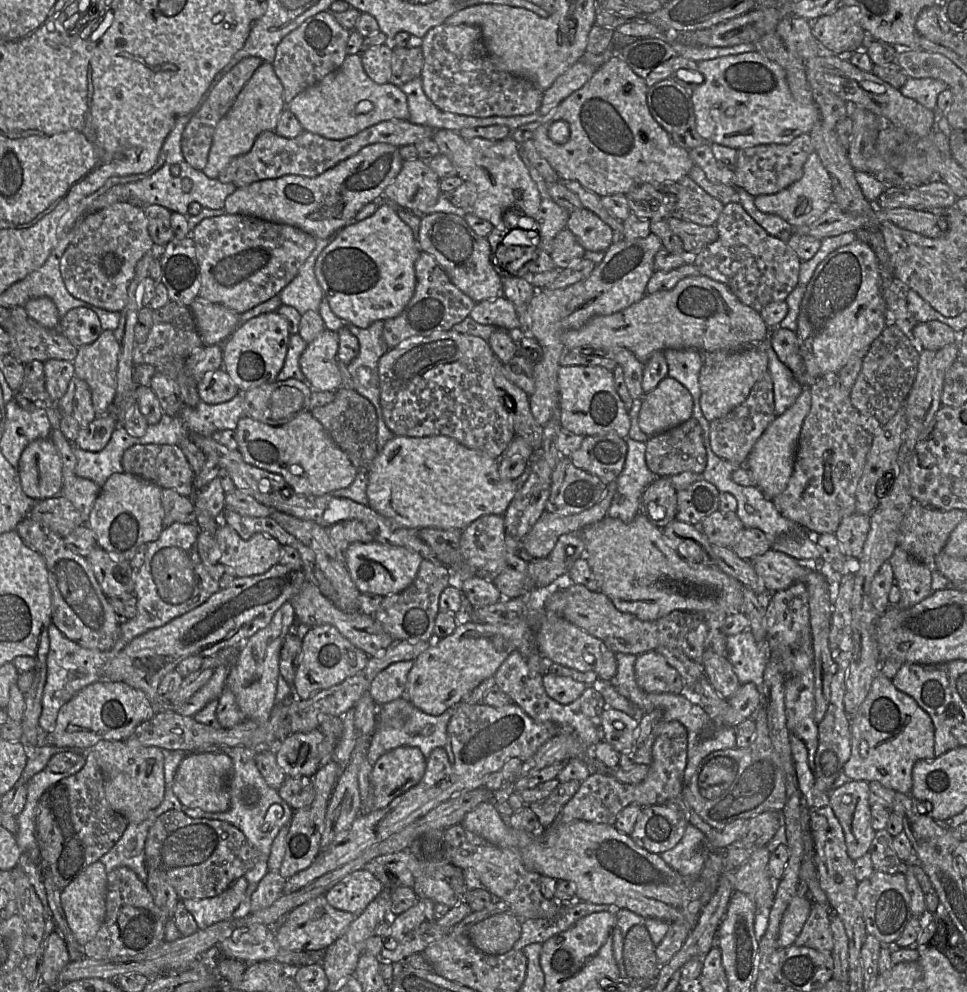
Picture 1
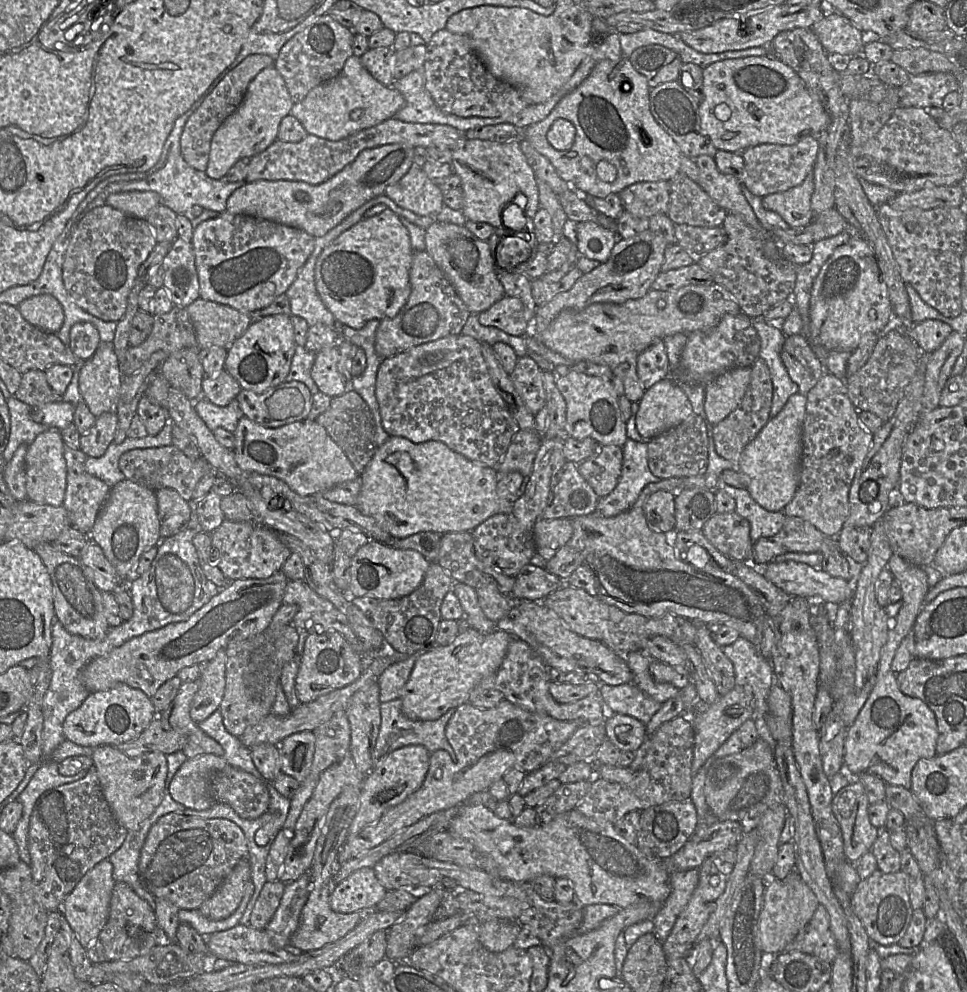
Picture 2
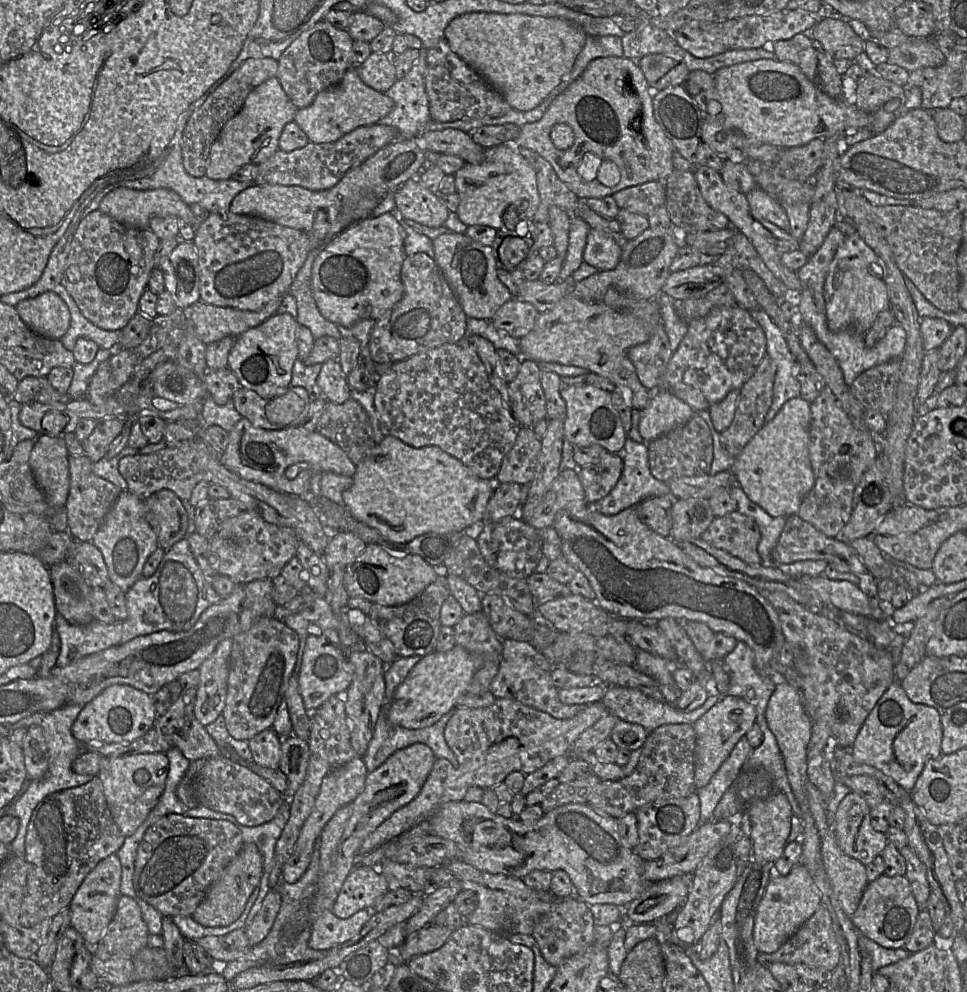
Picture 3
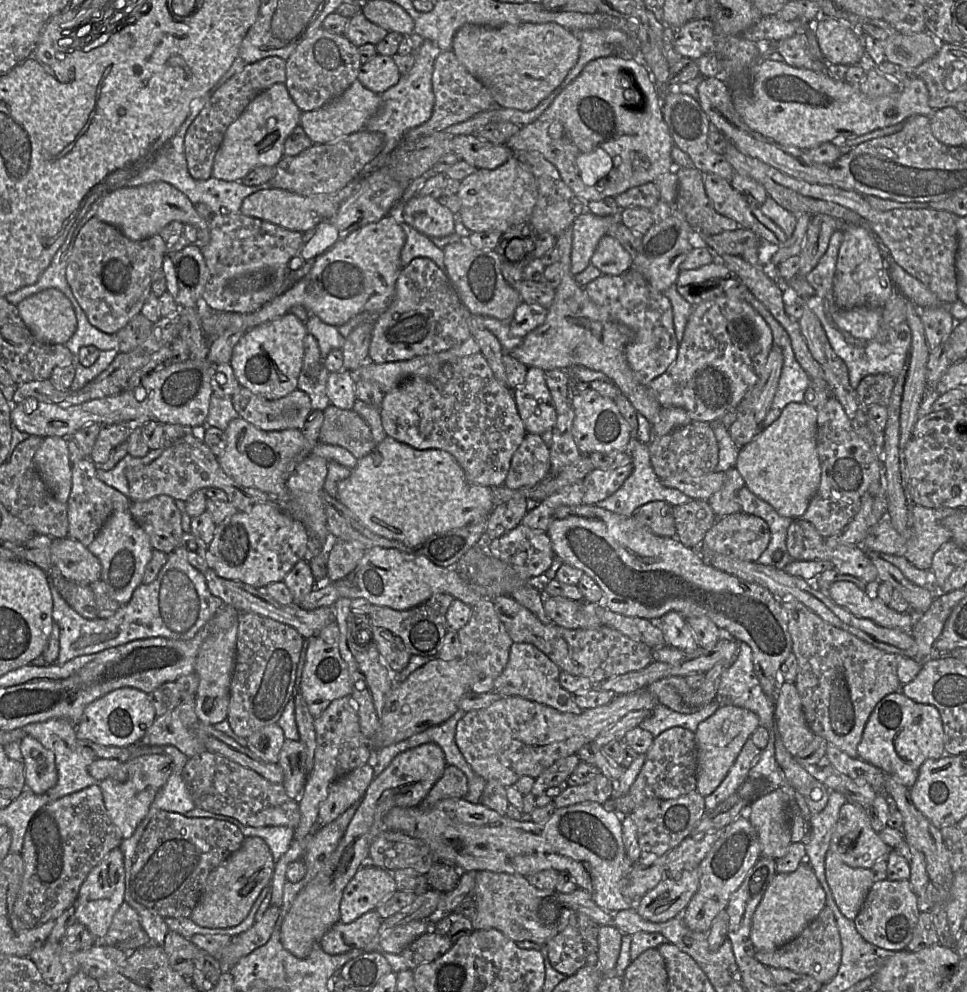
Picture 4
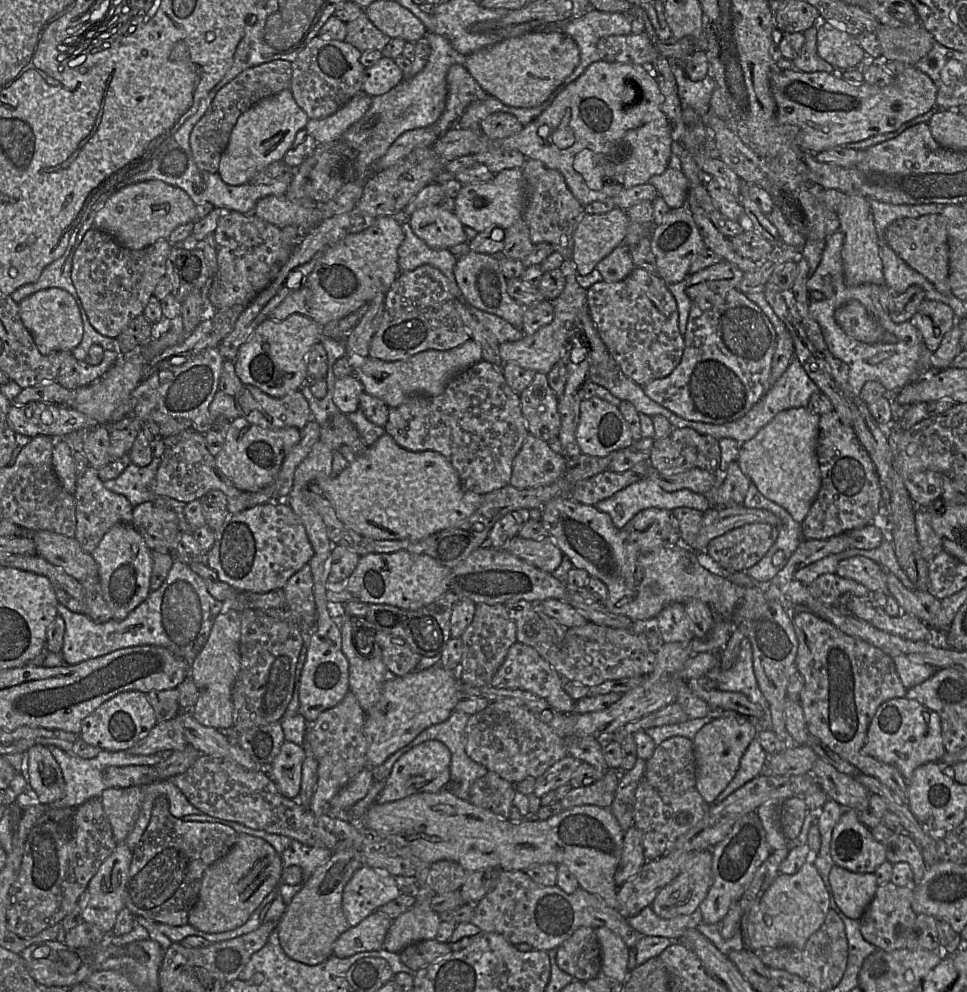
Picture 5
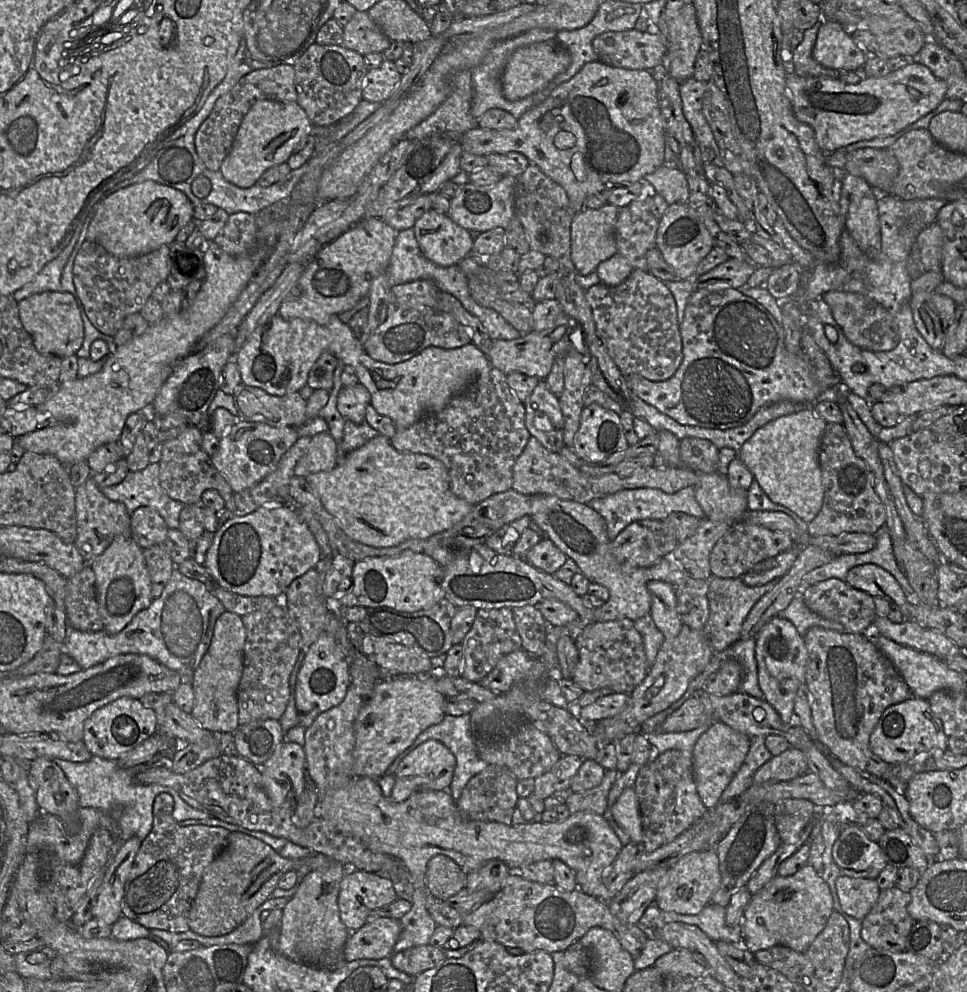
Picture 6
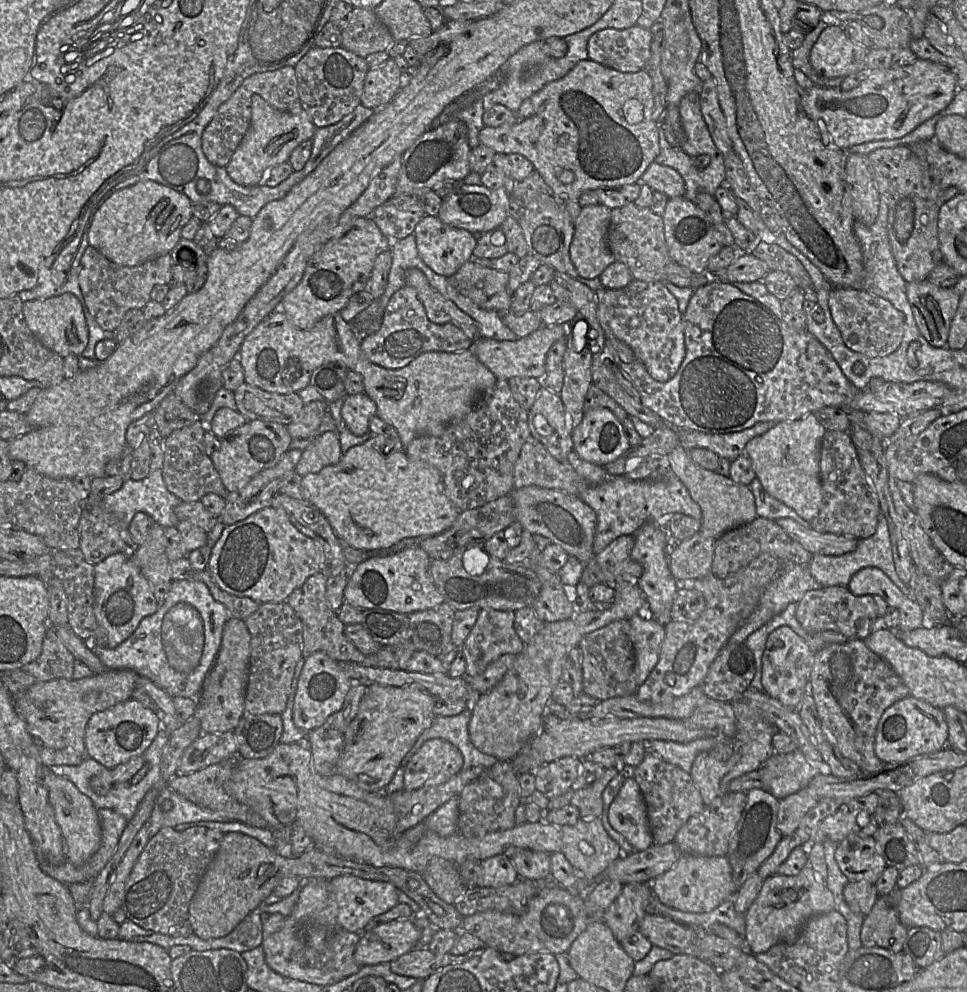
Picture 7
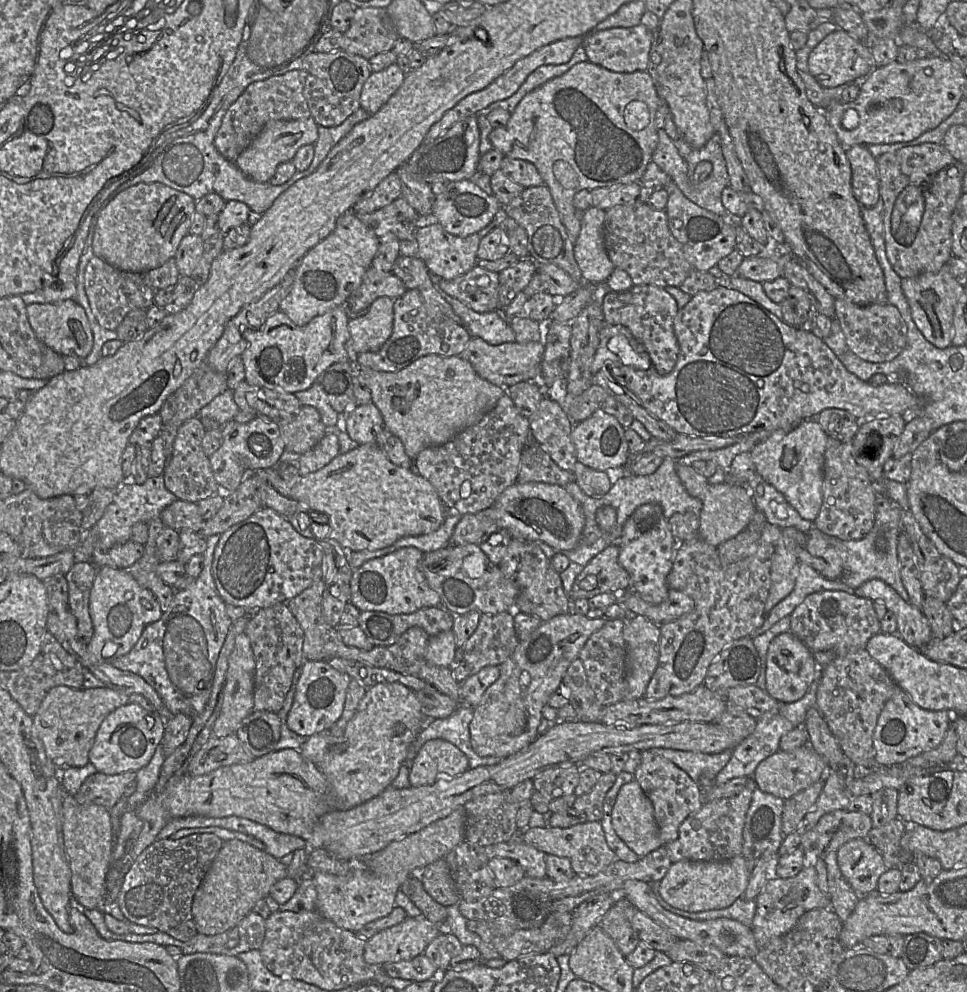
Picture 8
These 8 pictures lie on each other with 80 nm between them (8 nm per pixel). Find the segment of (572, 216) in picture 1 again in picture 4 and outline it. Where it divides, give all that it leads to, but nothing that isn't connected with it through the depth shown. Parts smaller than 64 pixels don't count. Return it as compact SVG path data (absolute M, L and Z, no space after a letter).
M606 235L600 239L590 262L601 274L619 276L631 268L632 257L615 238Z

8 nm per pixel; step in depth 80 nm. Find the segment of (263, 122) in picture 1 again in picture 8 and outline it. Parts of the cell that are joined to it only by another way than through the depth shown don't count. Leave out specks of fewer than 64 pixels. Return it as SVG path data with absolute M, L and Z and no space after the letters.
M312 116L300 120L271 120L238 156L235 164L249 179L256 182L268 182L280 164L292 161L300 147L308 144L314 145L317 138L318 125Z

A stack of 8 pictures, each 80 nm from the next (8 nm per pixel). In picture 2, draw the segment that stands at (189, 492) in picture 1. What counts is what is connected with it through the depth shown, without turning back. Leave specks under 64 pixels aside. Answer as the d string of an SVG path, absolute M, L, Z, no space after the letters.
M173 444L153 448L136 448L123 453L119 459L119 468L125 478L153 491L172 488L186 501L192 499L198 482L206 475L220 473L203 457L190 459Z

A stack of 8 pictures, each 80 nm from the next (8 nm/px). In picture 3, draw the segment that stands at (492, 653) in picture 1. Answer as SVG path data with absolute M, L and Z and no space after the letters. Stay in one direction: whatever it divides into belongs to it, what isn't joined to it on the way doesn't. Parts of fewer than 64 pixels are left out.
M455 645L447 652L434 652L424 656L413 667L407 678L396 689L387 710L389 721L407 729L422 729L438 722L442 716L458 706L460 698L467 689L477 670L477 659L460 645Z

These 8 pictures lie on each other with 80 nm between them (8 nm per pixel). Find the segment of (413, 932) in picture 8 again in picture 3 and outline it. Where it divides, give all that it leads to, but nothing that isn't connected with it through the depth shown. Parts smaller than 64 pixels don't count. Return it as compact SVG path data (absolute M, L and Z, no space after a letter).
M360 910L349 918L337 917L332 911L322 912L310 924L308 947L327 950L356 936L371 916L371 910Z

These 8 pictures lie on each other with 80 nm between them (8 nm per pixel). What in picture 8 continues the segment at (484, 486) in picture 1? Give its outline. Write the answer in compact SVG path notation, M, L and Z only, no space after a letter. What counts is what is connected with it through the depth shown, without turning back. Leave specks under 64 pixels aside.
M367 443L339 453L326 466L301 476L291 490L290 496L309 508L327 514L330 537L346 551L376 551L392 545L407 536L418 536L436 531L444 522L447 508L433 485L413 468L392 463L377 443Z

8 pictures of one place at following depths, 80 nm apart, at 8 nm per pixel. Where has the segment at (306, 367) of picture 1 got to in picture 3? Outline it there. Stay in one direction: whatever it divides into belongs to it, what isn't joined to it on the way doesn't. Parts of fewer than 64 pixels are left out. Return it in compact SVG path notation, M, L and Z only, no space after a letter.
M329 359L322 364L317 384L329 402L340 404L351 397L347 375L343 372L338 359Z

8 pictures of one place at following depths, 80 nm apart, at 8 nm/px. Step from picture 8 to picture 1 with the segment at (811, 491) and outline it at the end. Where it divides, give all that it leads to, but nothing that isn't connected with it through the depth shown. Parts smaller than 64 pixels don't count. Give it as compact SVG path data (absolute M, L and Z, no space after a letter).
M804 388L794 404L782 415L769 424L763 434L754 444L746 460L746 467L752 472L758 487L763 495L772 500L781 494L787 487L793 473L797 442L800 436L803 421L811 406L809 388Z

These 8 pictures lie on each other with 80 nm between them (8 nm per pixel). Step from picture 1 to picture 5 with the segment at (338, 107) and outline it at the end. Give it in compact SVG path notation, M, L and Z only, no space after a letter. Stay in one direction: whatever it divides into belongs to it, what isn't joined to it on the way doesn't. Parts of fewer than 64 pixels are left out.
M360 91L331 116L309 119L305 128L318 144L339 141L342 135L366 114L371 102L372 97Z

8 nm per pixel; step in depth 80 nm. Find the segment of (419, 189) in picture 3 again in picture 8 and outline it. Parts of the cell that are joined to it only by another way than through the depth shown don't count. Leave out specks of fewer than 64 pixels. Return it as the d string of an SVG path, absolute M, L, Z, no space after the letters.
M433 219L418 227L416 258L425 262L430 273L440 279L452 280L477 265L481 238L477 233L466 237L452 235Z

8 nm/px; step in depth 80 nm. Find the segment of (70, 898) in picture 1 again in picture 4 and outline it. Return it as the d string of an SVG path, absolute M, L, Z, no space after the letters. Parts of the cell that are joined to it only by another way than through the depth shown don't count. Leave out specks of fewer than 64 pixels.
M119 847L113 849L88 874L74 903L76 922L84 925L99 941L106 935L118 908L124 902L124 858Z

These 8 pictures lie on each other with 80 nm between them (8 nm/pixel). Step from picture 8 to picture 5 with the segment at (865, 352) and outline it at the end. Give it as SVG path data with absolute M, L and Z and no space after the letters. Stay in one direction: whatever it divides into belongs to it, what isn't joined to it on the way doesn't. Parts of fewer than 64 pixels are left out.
M859 301L848 302L836 309L836 322L852 338L867 344L897 343L894 334L888 333L877 323Z

